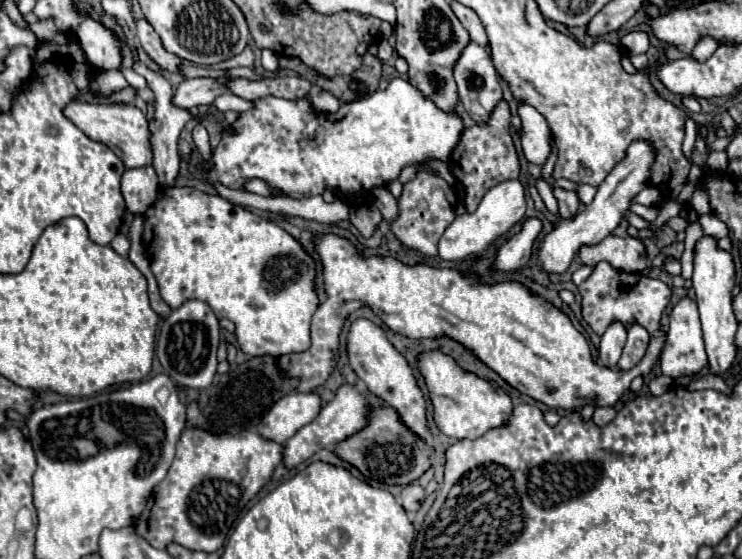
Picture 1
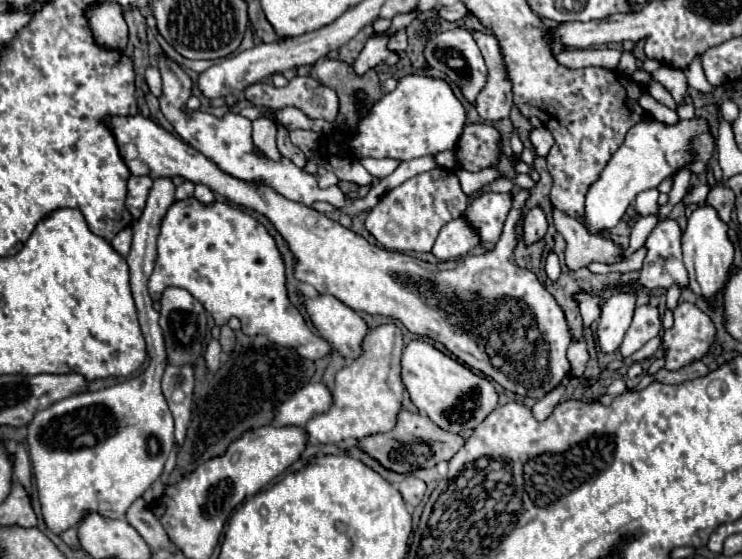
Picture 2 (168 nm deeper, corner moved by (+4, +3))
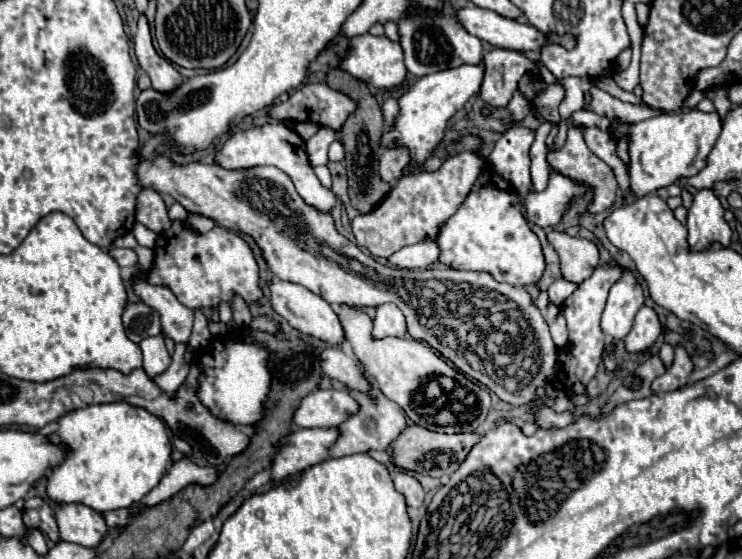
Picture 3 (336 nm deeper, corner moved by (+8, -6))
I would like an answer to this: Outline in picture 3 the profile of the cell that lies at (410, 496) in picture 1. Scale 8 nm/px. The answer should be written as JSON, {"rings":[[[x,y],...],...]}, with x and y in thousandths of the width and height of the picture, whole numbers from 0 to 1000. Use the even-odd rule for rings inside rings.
{"rings":[[[540,844],[540,848],[535,848],[535,852],[530,855],[530,862],[532,862],[535,880],[540,880],[540,884],[546,887],[551,909],[565,909],[565,905],[570,902],[570,887],[573,887],[573,880],[570,880],[567,866],[565,866],[554,848]]]}

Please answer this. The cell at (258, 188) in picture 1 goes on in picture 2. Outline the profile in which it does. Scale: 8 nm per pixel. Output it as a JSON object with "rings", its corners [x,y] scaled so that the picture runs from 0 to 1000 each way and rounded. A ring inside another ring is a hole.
{"rings":[[[212,98],[214,106],[214,127],[217,127],[217,141],[220,141],[220,166],[214,174],[214,188],[217,188],[217,199],[220,206],[233,220],[239,242],[255,256],[257,263],[263,263],[265,270],[271,270],[276,281],[282,281],[287,292],[292,292],[303,309],[319,317],[319,320],[327,320],[327,324],[341,324],[341,327],[357,327],[363,335],[368,335],[373,345],[384,349],[387,356],[392,360],[400,360],[400,363],[408,363],[408,367],[422,367],[425,360],[441,360],[446,367],[451,367],[454,374],[465,377],[468,385],[481,385],[487,377],[495,377],[495,374],[503,374],[511,360],[511,352],[522,342],[527,342],[530,335],[546,327],[549,320],[565,313],[565,309],[573,309],[586,295],[584,281],[562,281],[562,284],[554,284],[554,288],[543,288],[527,313],[516,317],[511,331],[505,331],[492,356],[484,356],[484,360],[468,360],[462,342],[451,331],[451,335],[441,335],[441,338],[433,338],[427,331],[427,317],[398,299],[389,284],[379,281],[376,288],[368,288],[357,277],[346,277],[346,267],[344,267],[344,256],[338,249],[338,216],[330,213],[327,206],[322,202],[306,202],[301,213],[292,213],[282,202],[257,202],[257,199],[247,199],[247,195],[239,195],[239,170],[257,170],[260,163],[260,145],[257,138],[236,113],[230,109],[228,102],[222,98]]]}

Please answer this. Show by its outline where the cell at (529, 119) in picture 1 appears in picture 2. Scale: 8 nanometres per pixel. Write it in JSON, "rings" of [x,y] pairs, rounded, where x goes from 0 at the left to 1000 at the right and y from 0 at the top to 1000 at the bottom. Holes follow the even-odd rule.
{"rings":[[[724,227],[724,231],[716,234],[716,256],[721,259],[724,277],[735,281],[740,274],[740,267],[745,263],[748,252],[745,252],[745,242],[735,227]]]}

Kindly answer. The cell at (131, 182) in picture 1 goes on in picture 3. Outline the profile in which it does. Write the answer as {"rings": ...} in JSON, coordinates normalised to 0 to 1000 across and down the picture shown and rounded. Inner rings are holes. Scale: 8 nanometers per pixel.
{"rings":[[[190,336],[190,343],[185,347],[182,390],[185,390],[185,397],[190,397],[193,404],[198,404],[201,411],[206,411],[212,419],[220,415],[222,408],[228,408],[228,401],[230,401],[217,351],[204,336]]]}

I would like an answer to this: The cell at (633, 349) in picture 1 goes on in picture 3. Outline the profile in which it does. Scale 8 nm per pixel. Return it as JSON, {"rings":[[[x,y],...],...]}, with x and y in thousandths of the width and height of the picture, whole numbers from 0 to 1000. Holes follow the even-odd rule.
{"rings":[[[867,547],[858,558],[853,587],[842,605],[842,626],[848,633],[861,633],[869,623],[880,619],[891,594],[894,594],[894,587],[891,587],[891,576],[888,576],[883,555],[875,551],[875,547]]]}

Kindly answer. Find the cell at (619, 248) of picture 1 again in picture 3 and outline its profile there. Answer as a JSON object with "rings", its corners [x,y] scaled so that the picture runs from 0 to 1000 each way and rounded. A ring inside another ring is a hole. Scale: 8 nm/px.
{"rings":[[[743,411],[737,429],[753,454],[759,497],[767,504],[786,504],[791,501],[799,483],[807,476],[807,447],[799,433],[786,429],[780,422],[767,422],[761,415]]]}

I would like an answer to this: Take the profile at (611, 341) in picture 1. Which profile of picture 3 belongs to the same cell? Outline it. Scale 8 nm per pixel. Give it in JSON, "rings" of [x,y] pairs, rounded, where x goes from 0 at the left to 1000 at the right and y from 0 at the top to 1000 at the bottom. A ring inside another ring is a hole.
{"rings":[[[840,483],[840,494],[826,508],[818,547],[810,565],[810,590],[823,608],[840,608],[850,583],[858,555],[867,547],[867,519],[858,508],[850,483]]]}

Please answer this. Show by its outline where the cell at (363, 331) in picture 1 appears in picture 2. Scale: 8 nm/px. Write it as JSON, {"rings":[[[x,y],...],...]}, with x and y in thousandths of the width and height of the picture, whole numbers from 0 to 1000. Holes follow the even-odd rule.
{"rings":[[[406,528],[403,538],[433,603],[438,603],[462,639],[476,642],[487,631],[487,610],[495,596],[495,578],[476,553],[449,528]]]}

